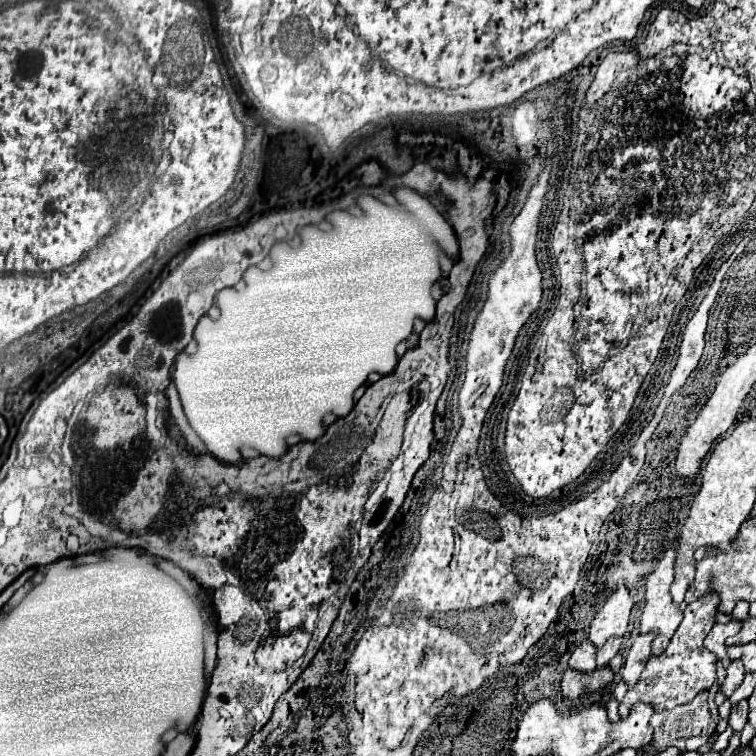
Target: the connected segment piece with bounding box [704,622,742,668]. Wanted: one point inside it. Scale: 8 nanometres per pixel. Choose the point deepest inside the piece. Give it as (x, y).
(714, 641)

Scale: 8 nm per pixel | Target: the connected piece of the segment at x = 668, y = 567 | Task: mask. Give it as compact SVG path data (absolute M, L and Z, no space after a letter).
M676 542L664 552L664 558L658 562L654 572L646 582L646 606L640 620L640 634L648 634L658 630L652 642L652 654L658 656L666 650L670 638L682 622L682 612L672 604L670 584L674 580L674 558L676 558Z

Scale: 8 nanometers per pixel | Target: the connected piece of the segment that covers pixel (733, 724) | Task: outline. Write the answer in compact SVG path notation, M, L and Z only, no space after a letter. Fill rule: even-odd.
M740 700L736 706L732 706L730 718L728 718L728 726L732 728L734 734L740 734L744 724L746 724L746 716L748 716L748 702Z

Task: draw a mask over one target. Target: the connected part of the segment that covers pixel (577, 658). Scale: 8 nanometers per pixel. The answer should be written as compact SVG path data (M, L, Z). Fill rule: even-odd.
M584 640L570 656L570 668L580 672L590 672L596 668L596 648L590 640Z

